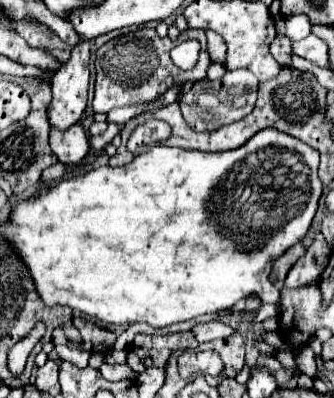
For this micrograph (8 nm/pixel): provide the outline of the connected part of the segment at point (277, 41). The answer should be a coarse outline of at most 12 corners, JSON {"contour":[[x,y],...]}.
{"contour":[[284,22],[275,23],[280,30],[270,46],[270,54],[282,68],[292,68],[290,40],[281,31]]}

